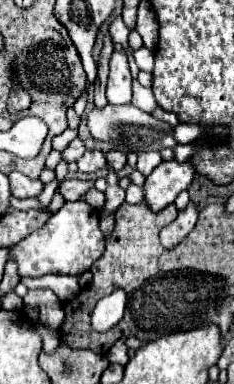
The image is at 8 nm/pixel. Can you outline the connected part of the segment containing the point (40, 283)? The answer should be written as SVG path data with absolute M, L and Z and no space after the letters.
M43 275L37 279L31 277L21 277L21 283L27 285L29 289L39 289L39 287L49 287L63 303L73 299L77 295L79 287L79 277L81 275Z

